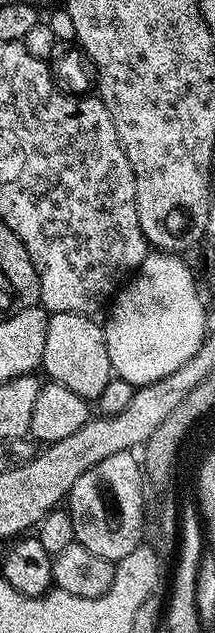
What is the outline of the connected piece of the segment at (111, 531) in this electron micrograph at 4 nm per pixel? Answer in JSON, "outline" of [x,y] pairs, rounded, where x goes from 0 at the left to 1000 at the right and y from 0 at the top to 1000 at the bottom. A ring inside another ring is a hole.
{"outline":[[[591,714],[465,727],[335,765],[316,782],[344,855],[516,891],[544,891],[665,855],[670,744],[619,720]]]}

